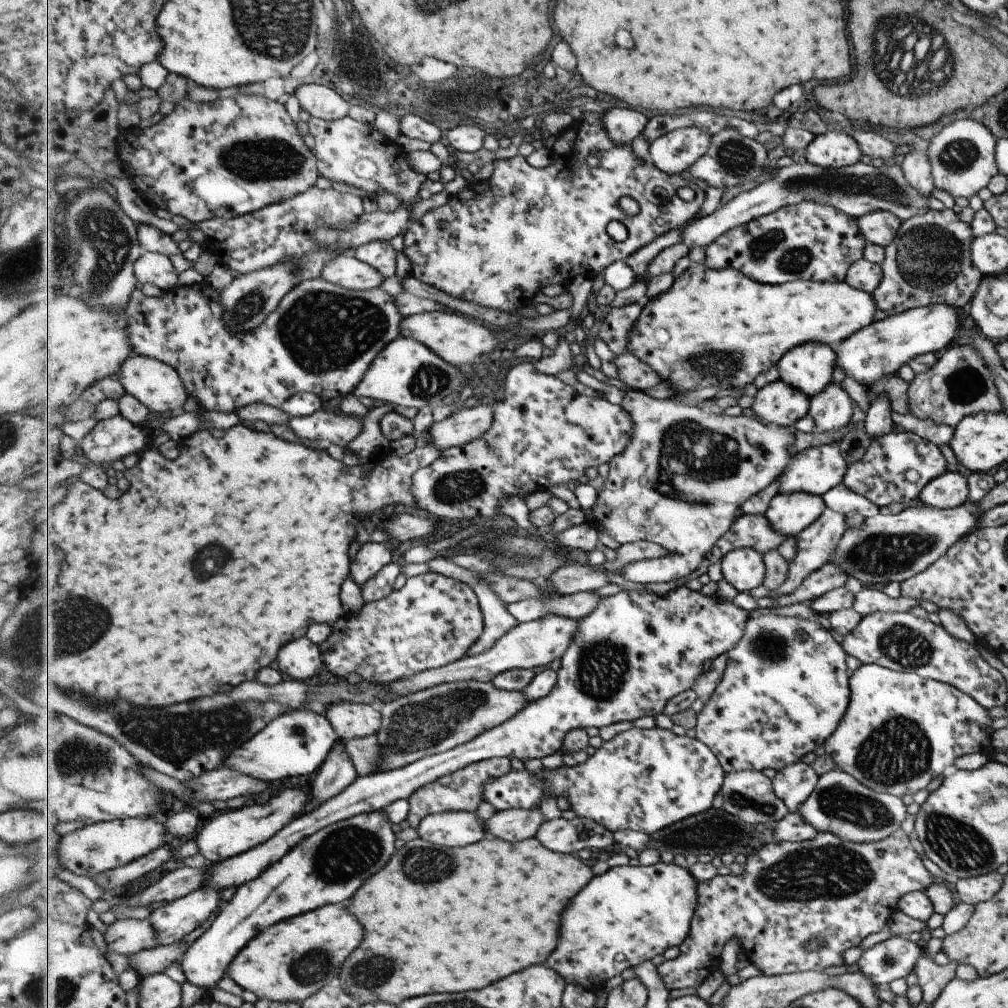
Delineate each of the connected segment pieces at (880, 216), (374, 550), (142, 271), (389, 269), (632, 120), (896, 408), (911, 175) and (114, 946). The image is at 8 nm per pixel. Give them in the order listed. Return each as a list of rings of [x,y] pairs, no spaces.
[[[887,211],[870,212],[857,218],[857,228],[860,229],[861,236],[865,238],[867,244],[882,247],[893,240],[899,224],[901,220]]]
[[[365,542],[361,544],[356,558],[352,560],[352,578],[360,587],[377,576],[379,570],[391,564],[391,550],[383,543]]]
[[[146,251],[135,263],[134,271],[139,285],[149,282],[161,291],[169,291],[180,284],[180,274],[177,274],[171,258],[163,253]]]
[[[368,242],[355,250],[354,255],[379,270],[383,278],[391,278],[397,274],[397,250],[391,242]]]
[[[613,108],[602,114],[601,120],[615,144],[631,144],[637,136],[643,135],[650,118],[633,108]]]
[[[897,373],[889,374],[889,376],[883,376],[877,382],[869,384],[867,394],[869,399],[870,397],[875,398],[875,396],[887,396],[890,410],[905,415],[909,413],[907,408],[907,387],[907,382],[903,381]]]
[[[911,150],[897,160],[907,184],[915,188],[923,198],[928,198],[934,186],[931,178],[931,164],[927,160],[927,150],[920,152]]]
[[[150,917],[139,920],[123,918],[115,920],[104,932],[104,940],[109,950],[130,957],[143,950],[160,946],[157,930]]]

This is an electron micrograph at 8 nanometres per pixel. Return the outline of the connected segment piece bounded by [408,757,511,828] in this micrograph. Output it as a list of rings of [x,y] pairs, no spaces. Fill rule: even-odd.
[[[493,757],[480,760],[478,763],[469,764],[461,770],[457,770],[447,776],[441,776],[439,780],[419,788],[410,796],[409,802],[413,806],[413,812],[409,815],[408,822],[417,828],[420,822],[429,815],[451,812],[477,812],[477,809],[485,801],[485,784],[494,778],[507,776],[511,772],[511,759],[503,757]]]

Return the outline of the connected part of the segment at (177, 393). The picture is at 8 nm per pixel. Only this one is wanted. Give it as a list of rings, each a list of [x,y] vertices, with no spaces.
[[[133,354],[128,360],[125,360],[118,377],[125,390],[145,404],[152,415],[167,417],[169,412],[183,408],[189,396],[188,388],[185,388],[184,380],[181,380],[181,375],[176,368],[165,364],[165,361],[145,355]]]

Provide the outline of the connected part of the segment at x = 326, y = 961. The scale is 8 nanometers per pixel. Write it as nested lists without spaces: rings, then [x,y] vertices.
[[[328,904],[325,908],[318,908],[311,912],[285,919],[285,922],[275,924],[255,936],[239,955],[232,960],[227,976],[231,976],[239,986],[253,992],[259,999],[269,999],[281,1002],[304,1003],[308,997],[317,994],[325,986],[337,983],[339,972],[345,960],[361,946],[365,938],[365,926],[359,922],[355,914],[351,914],[346,904]]]

